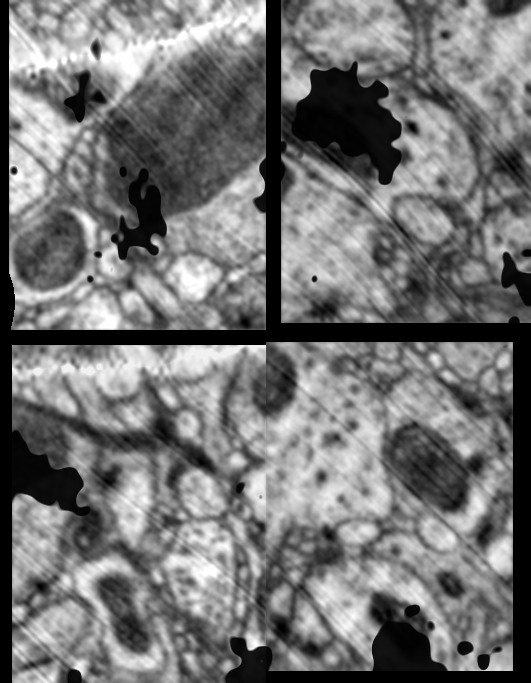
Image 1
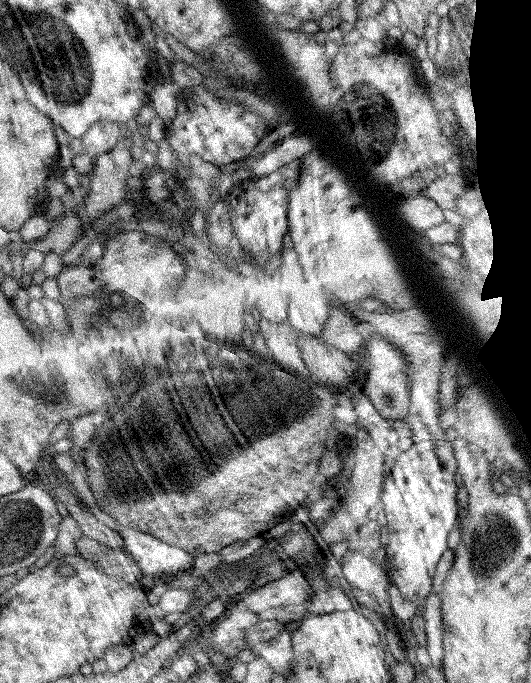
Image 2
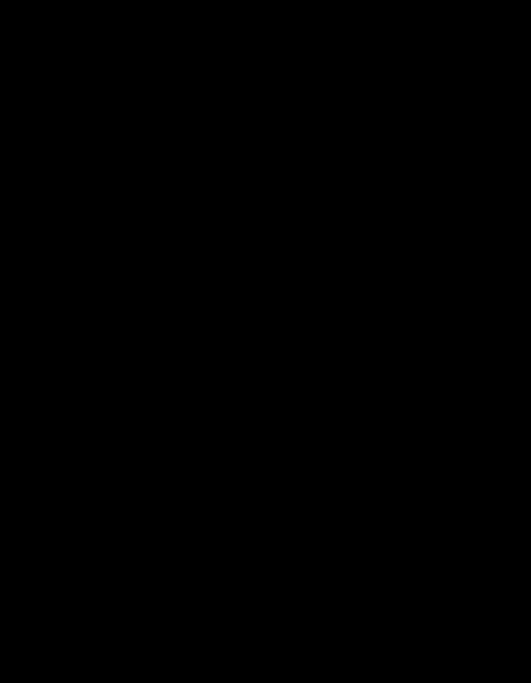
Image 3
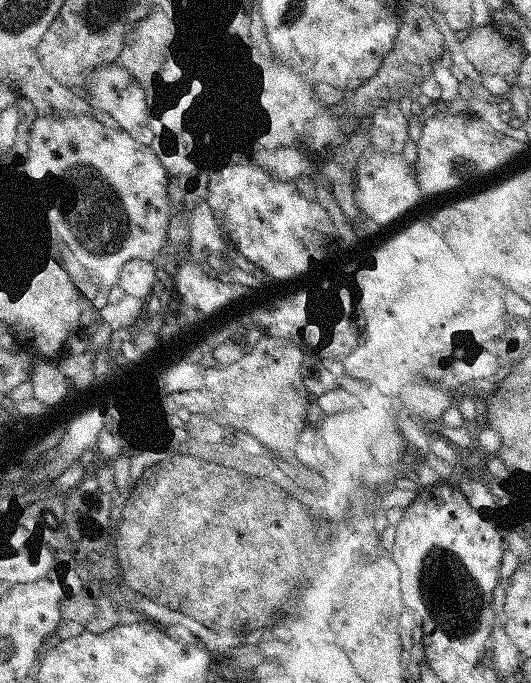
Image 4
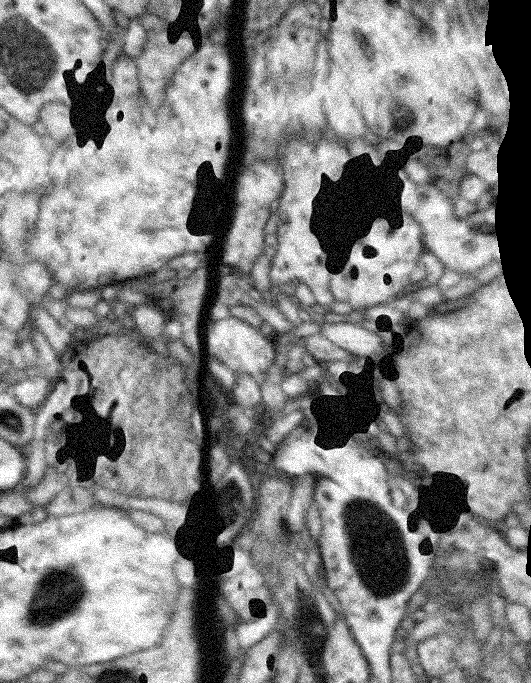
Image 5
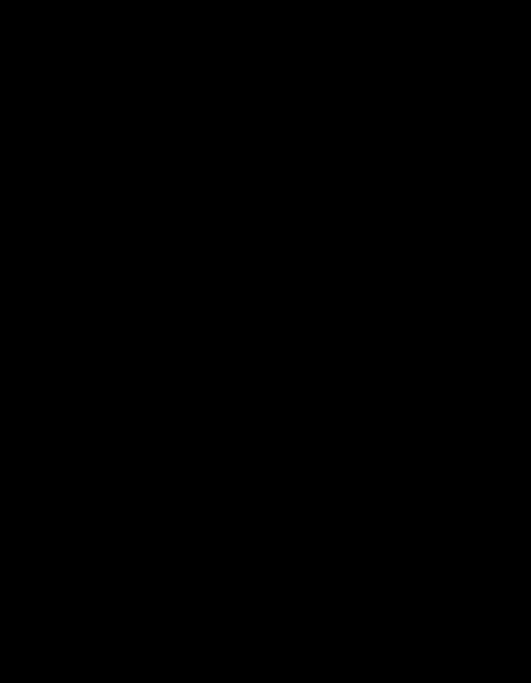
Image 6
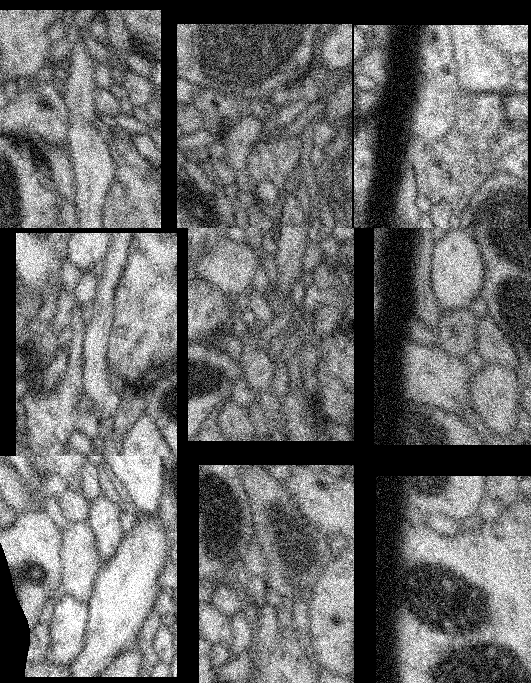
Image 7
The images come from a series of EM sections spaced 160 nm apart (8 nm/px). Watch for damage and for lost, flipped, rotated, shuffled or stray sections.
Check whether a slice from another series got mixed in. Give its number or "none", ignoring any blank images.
7

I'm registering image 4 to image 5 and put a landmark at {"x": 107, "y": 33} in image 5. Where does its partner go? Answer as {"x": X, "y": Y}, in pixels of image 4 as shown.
{"x": 156, "y": 167}

